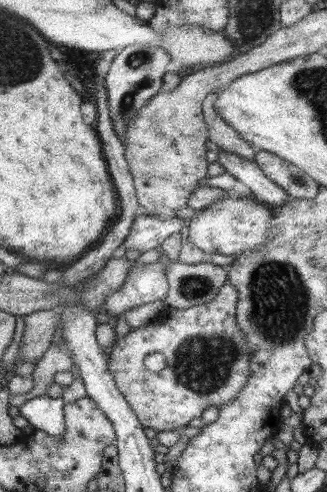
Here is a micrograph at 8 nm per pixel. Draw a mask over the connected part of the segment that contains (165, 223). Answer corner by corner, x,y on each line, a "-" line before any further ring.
150,215
137,216
121,248
139,253
159,248
171,234
179,232
181,227
187,227
189,221
190,219
181,220
175,216
167,220

